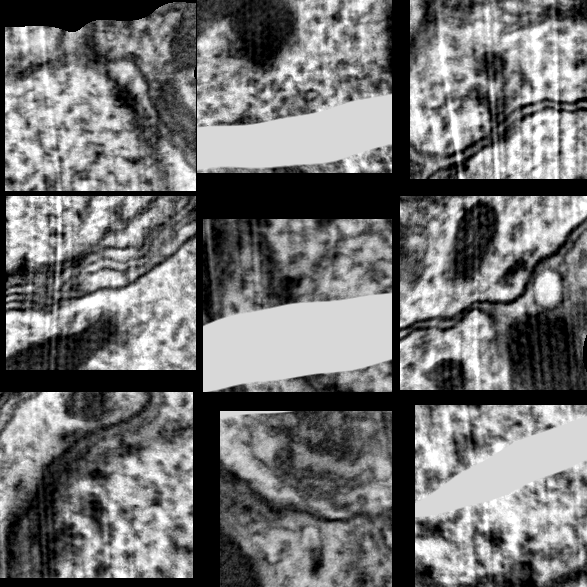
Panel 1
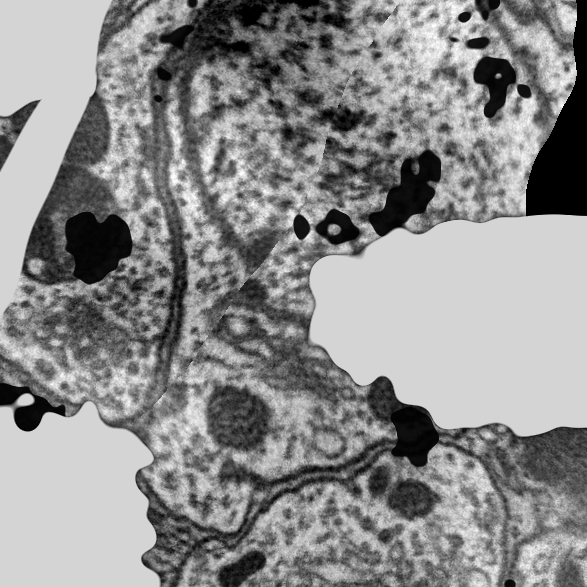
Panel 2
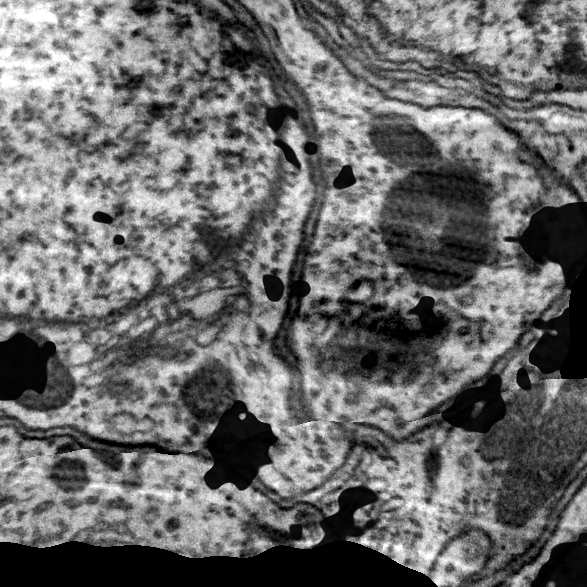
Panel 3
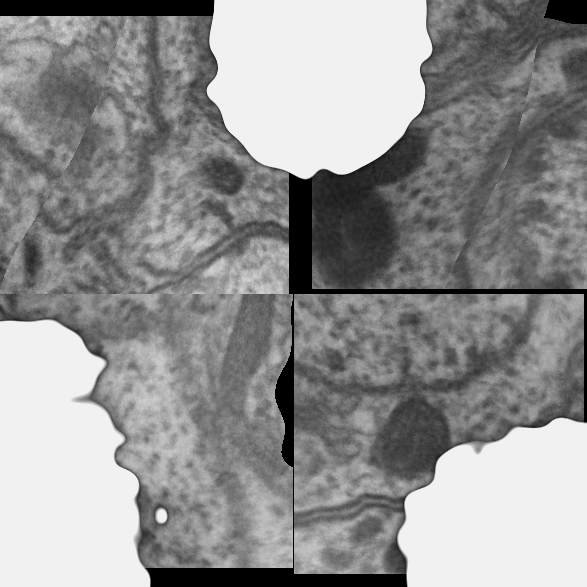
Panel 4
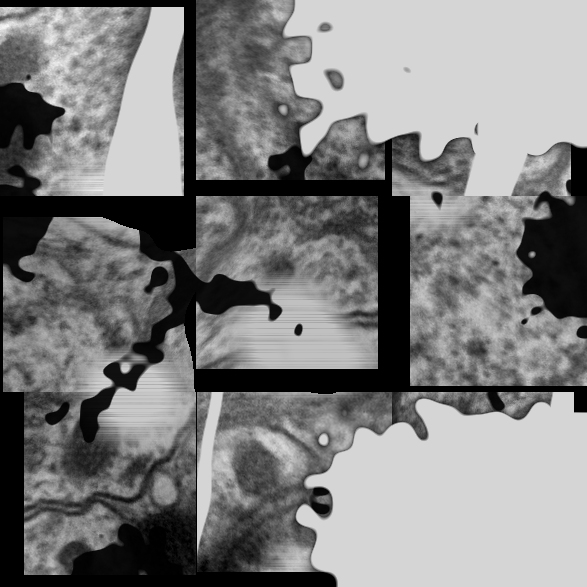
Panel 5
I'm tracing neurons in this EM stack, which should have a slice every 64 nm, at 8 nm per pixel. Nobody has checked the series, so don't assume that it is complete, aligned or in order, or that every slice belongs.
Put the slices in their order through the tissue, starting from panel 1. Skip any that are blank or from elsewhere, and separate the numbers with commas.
1, 5, 4, 3, 2

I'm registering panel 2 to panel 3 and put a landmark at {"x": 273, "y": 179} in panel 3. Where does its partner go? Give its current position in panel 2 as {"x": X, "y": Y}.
{"x": 212, "y": 177}

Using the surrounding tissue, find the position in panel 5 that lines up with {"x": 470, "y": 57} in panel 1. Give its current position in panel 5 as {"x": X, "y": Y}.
{"x": 267, "y": 266}

